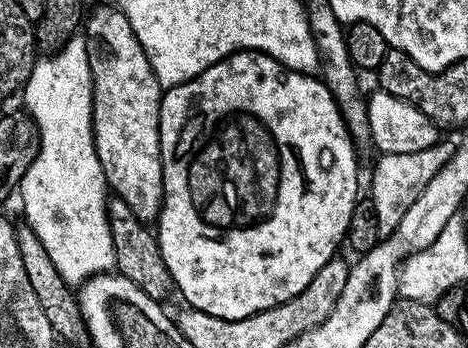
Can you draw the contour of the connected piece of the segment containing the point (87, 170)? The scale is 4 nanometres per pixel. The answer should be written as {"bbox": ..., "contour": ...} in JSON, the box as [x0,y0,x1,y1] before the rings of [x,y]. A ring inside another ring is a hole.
{"bbox":[19,36,116,284],"contour":[[[74,36],[65,41],[65,43],[52,51],[48,56],[38,57],[33,63],[33,71],[31,76],[25,81],[23,87],[23,95],[25,94],[24,109],[37,126],[37,131],[41,139],[39,140],[39,152],[35,156],[35,160],[31,160],[31,168],[27,168],[27,172],[23,176],[19,187],[19,195],[21,194],[21,206],[25,209],[24,221],[35,232],[35,236],[39,236],[39,240],[43,244],[43,248],[47,248],[47,256],[51,256],[55,268],[59,268],[59,276],[63,276],[63,280],[67,280],[71,284],[80,284],[86,282],[88,278],[94,278],[97,274],[103,274],[112,271],[116,267],[115,248],[111,244],[111,228],[109,227],[109,208],[107,205],[107,183],[105,173],[99,164],[99,156],[95,152],[95,140],[93,139],[93,81],[91,80],[91,64],[87,60],[87,44],[84,37]]]}

